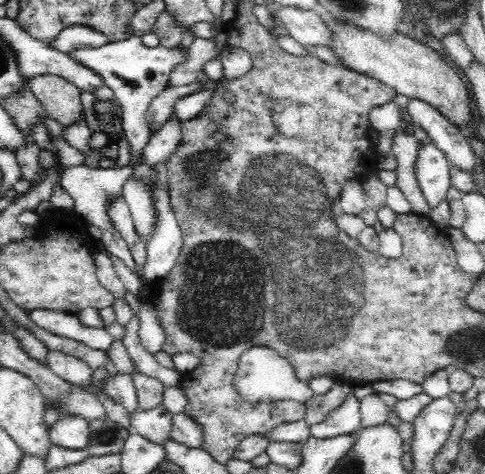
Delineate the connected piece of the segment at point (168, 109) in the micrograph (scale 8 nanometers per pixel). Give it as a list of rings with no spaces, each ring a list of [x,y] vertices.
[[[210,79],[205,84],[196,81],[186,86],[170,87],[170,89],[160,92],[151,101],[145,113],[147,122],[153,127],[151,134],[156,133],[160,125],[170,117],[170,113],[174,111],[176,99],[180,99],[184,95],[190,95],[190,93],[200,92],[203,88],[206,88],[207,84],[215,85],[215,82]]]

